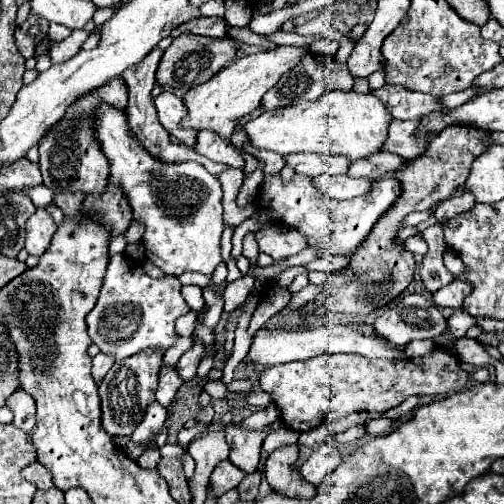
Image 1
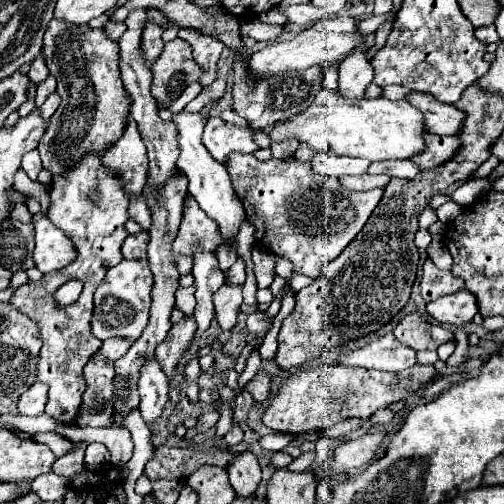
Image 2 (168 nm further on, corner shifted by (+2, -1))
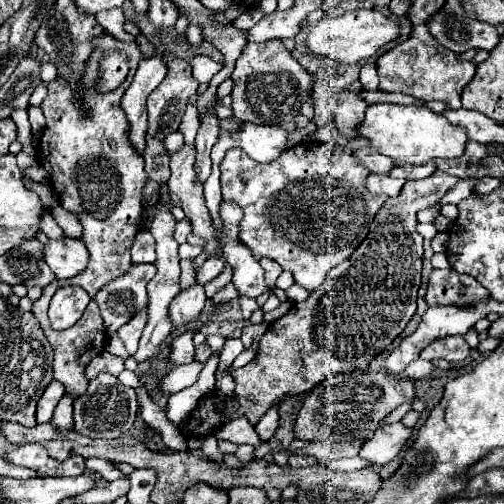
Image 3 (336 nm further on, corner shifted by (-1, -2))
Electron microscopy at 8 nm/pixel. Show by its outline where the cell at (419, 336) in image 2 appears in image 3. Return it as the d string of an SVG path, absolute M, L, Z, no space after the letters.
M453 335L453 337L443 337L437 341L431 341L423 351L421 357L427 361L437 361L437 359L447 359L451 363L461 363L469 357L469 345L463 339L463 335Z

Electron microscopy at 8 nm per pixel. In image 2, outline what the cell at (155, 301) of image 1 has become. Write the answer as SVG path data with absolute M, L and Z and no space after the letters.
M122 260L118 266L106 272L106 278L94 292L94 316L92 332L100 340L112 336L130 336L138 340L150 318L150 288L154 284L148 260Z

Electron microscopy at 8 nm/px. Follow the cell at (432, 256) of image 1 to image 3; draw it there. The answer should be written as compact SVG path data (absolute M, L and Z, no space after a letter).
M433 269L425 301L427 305L471 305L487 299L489 291L477 283L475 277L461 275L449 269Z

